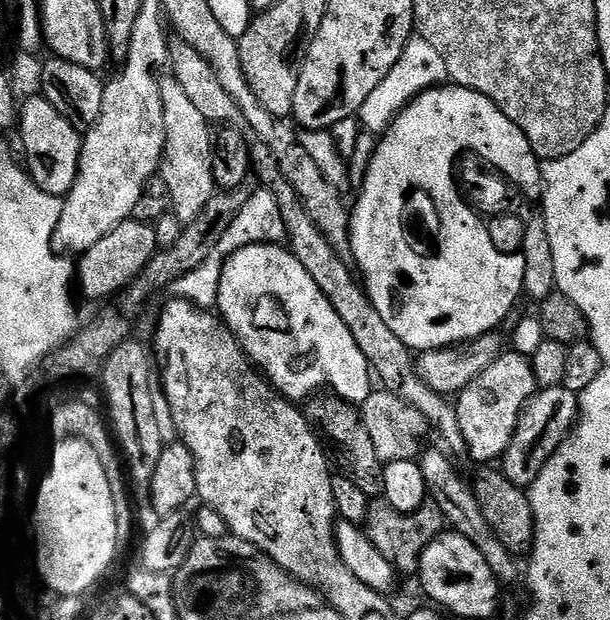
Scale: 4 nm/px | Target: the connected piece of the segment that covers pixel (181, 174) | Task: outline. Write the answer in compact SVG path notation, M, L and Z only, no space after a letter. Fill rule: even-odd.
M164 75L160 79L159 89L167 127L167 149L163 152L161 175L169 186L170 211L181 218L184 225L189 225L200 216L201 202L213 198L217 193L211 157L213 128L201 114L201 110L193 106L193 101L185 95L185 90L181 90L174 76Z

